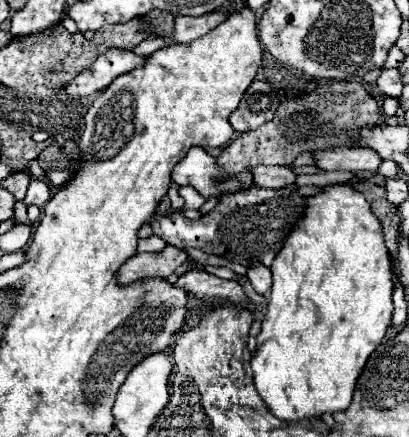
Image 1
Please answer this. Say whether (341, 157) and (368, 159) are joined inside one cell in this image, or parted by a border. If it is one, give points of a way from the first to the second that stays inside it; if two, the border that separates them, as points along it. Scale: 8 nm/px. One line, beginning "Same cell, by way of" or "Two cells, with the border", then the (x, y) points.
Same cell, by way of (354, 155)

